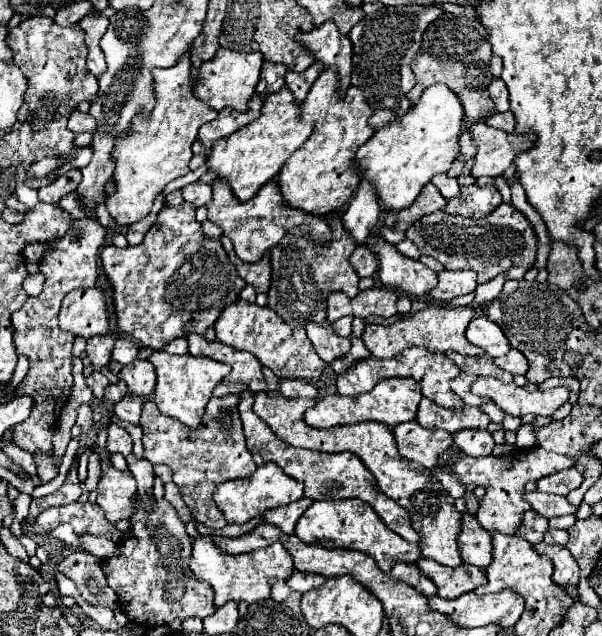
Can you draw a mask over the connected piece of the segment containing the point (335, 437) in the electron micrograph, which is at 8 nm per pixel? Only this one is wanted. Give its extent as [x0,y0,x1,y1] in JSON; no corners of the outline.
[254,393,462,567]

